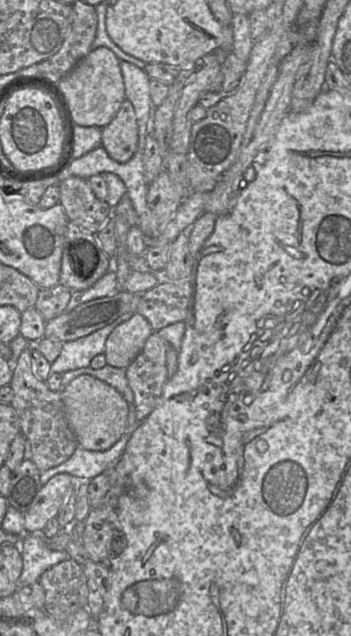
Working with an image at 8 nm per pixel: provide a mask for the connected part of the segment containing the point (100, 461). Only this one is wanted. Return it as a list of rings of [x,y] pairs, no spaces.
[[[123,435],[118,442],[106,451],[86,450],[78,444],[75,452],[67,461],[41,473],[42,486],[58,474],[69,474],[77,482],[85,482],[106,472],[121,457],[130,436]]]

